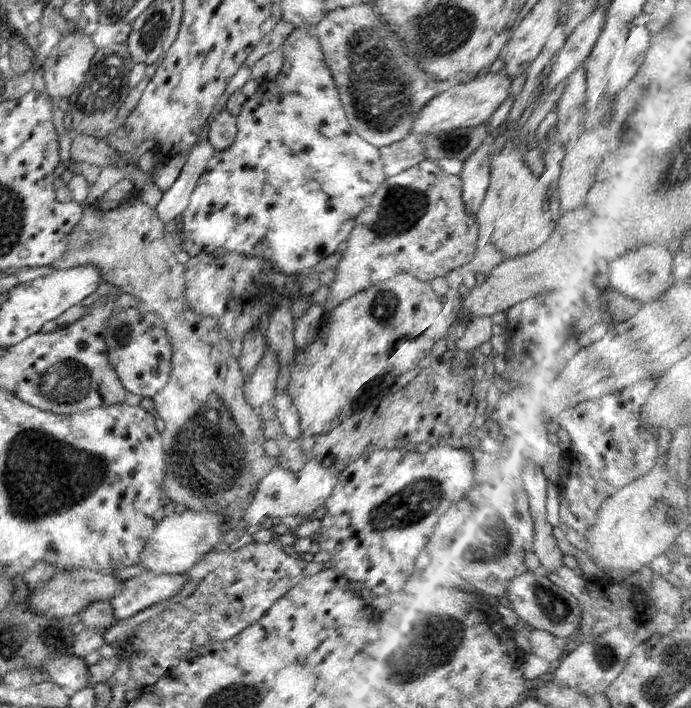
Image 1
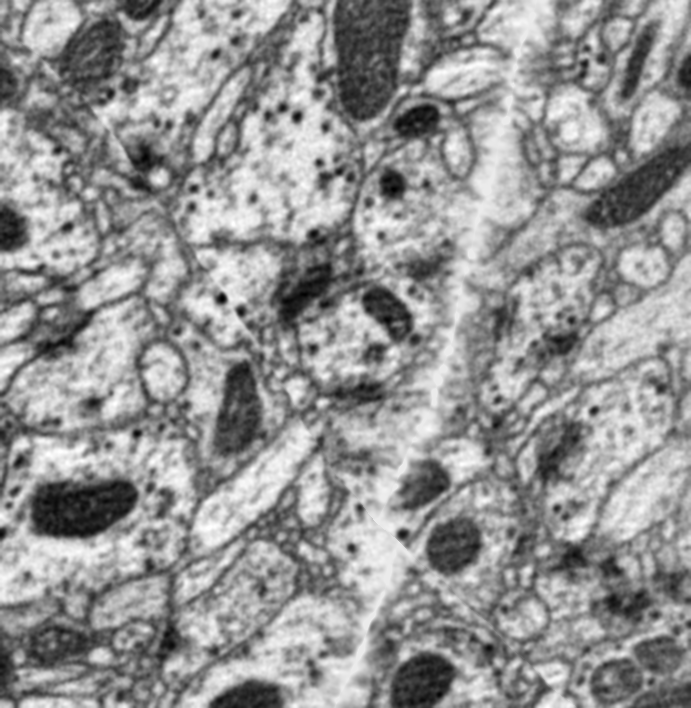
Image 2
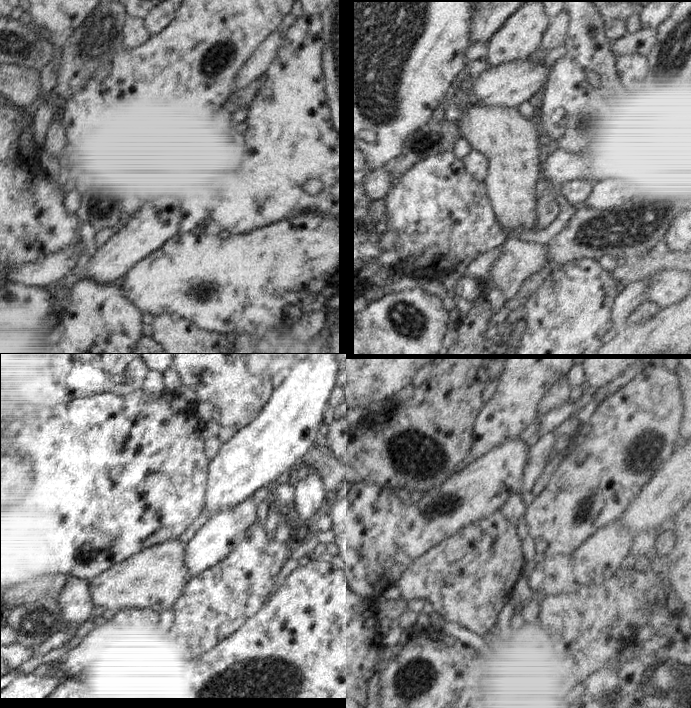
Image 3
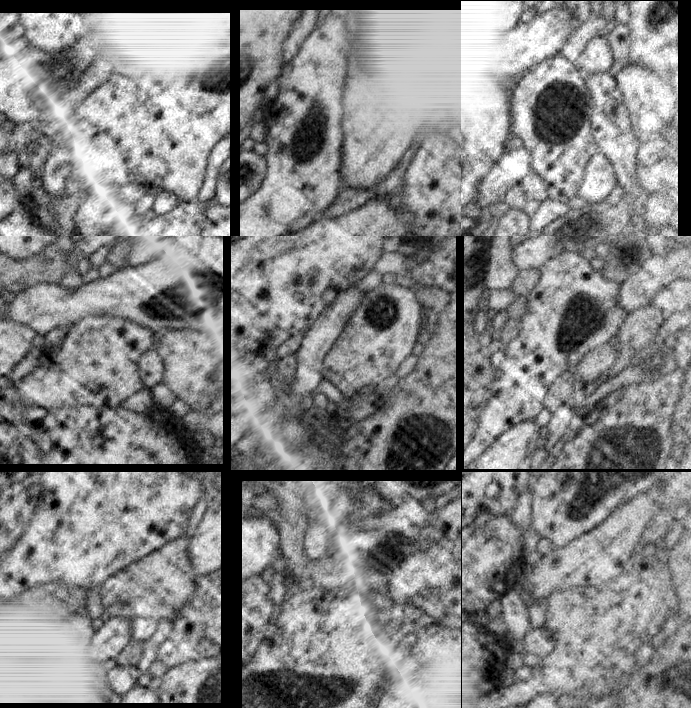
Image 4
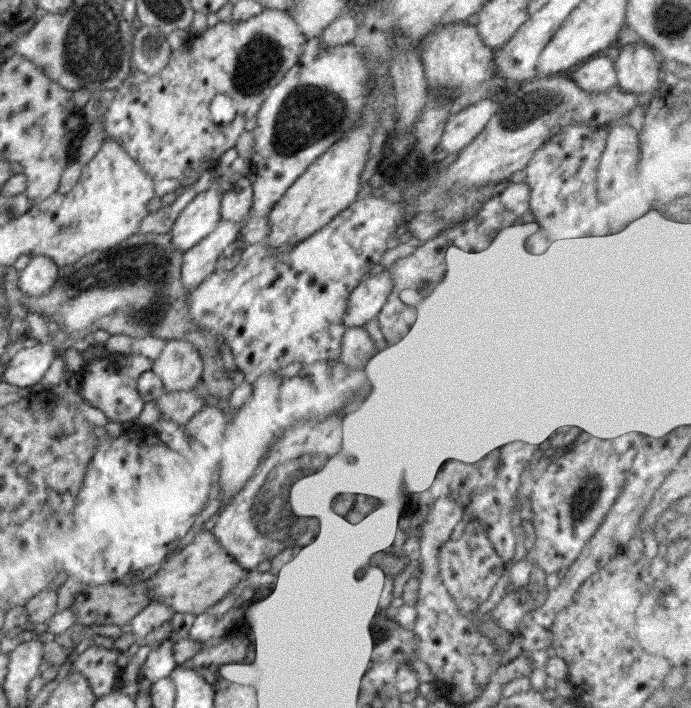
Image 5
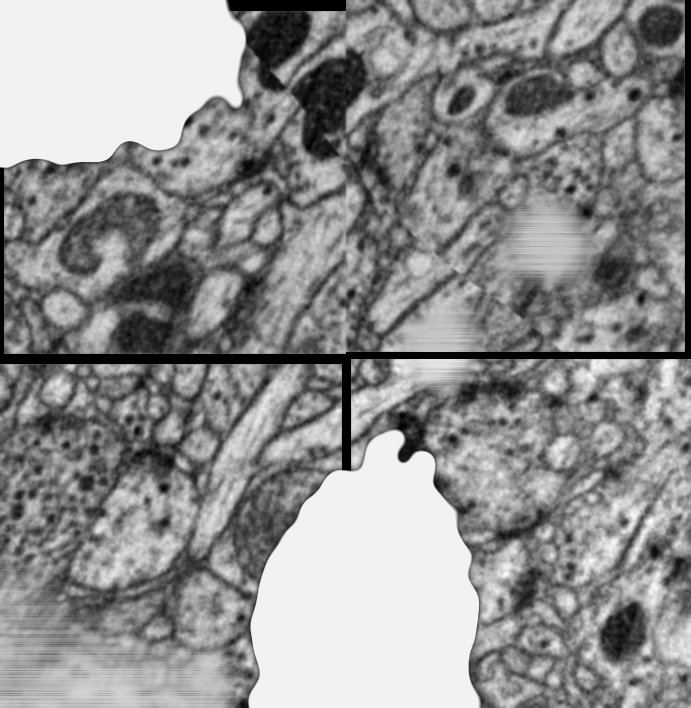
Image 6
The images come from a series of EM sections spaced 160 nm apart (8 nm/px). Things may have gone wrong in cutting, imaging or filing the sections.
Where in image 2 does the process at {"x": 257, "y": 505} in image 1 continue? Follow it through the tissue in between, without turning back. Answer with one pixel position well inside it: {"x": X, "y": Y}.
{"x": 314, "y": 490}

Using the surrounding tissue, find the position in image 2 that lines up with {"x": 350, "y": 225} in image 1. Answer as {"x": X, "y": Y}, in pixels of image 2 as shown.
{"x": 344, "y": 217}

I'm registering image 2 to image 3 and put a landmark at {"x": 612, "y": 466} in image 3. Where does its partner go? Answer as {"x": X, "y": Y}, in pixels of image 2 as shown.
{"x": 611, "y": 451}

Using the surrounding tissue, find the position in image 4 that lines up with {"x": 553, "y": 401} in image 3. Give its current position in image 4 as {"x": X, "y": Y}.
{"x": 557, "y": 392}

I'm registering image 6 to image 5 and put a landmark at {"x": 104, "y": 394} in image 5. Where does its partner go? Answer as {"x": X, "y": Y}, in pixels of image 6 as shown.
{"x": 119, "y": 416}

